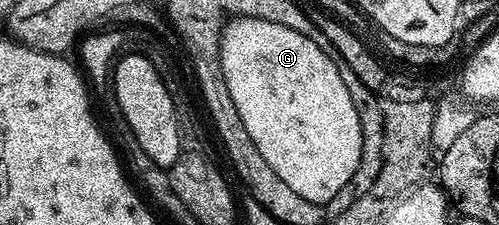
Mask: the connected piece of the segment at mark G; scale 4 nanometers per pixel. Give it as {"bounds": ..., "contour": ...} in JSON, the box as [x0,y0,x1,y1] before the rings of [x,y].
{"bounds":[220,16,362,205],"contour":[[[237,16],[229,19],[220,33],[220,74],[224,89],[228,91],[228,97],[234,102],[234,110],[238,110],[238,118],[242,126],[246,126],[246,134],[250,134],[258,154],[262,154],[262,158],[270,162],[274,174],[278,174],[278,178],[282,178],[282,182],[286,182],[290,190],[294,190],[312,203],[325,205],[347,186],[359,166],[359,158],[362,155],[362,127],[359,125],[358,112],[353,99],[350,98],[350,93],[342,82],[333,53],[324,44],[314,42],[308,36],[298,34],[298,30],[290,26],[282,26],[278,22],[270,22],[257,16]]]}

